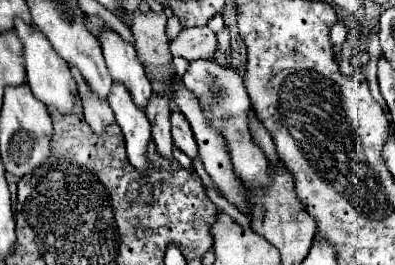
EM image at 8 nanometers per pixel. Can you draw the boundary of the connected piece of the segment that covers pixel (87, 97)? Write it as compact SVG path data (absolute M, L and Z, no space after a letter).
M74 68L72 70L76 82L78 82L78 94L80 94L80 100L84 104L84 116L86 116L86 122L90 124L90 128L96 132L96 134L102 134L104 128L108 124L114 122L114 112L108 104L108 100L102 100L98 98L98 94L94 94L90 90L90 86L86 84L86 80L82 78L82 74Z

